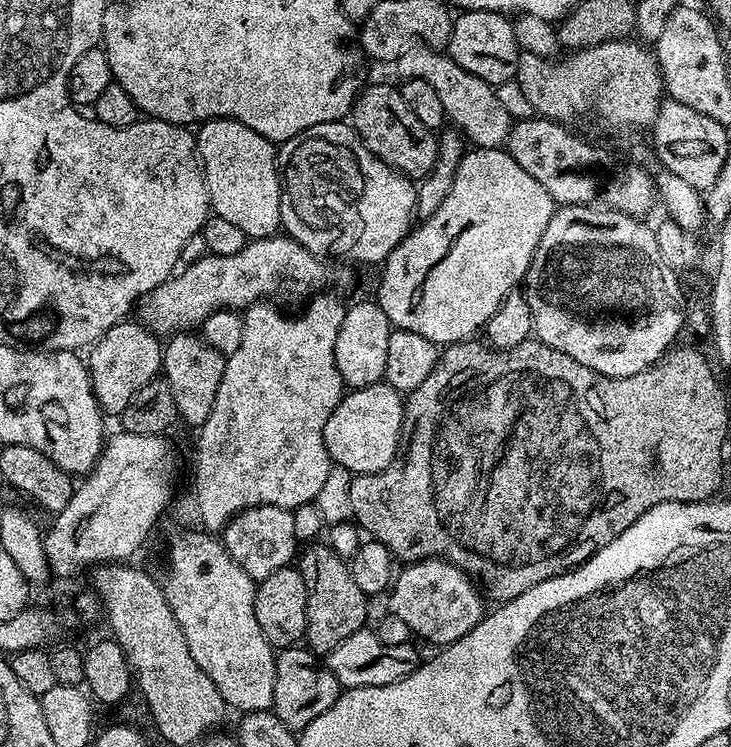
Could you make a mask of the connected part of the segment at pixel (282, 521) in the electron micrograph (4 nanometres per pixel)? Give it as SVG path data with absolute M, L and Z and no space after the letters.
M254 506L242 510L224 525L222 543L230 558L234 558L234 562L238 562L238 566L246 570L253 582L265 580L270 574L274 574L274 570L289 567L298 556L294 518L289 509L278 506Z

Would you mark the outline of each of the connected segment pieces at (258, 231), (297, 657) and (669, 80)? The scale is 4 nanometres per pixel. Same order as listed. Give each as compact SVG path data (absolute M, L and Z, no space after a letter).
M206 120L199 128L195 133L196 154L202 165L209 209L251 239L277 235L281 231L277 145L237 120Z
M293 646L282 648L276 652L276 673L274 674L274 698L271 711L282 721L287 728L302 730L318 714L330 710L341 694L341 687L334 678L334 674L323 663L316 660L307 647Z
M687 6L676 8L666 18L666 26L654 45L667 95L686 106L696 104L694 110L702 114L708 112L708 25L714 22L705 12Z

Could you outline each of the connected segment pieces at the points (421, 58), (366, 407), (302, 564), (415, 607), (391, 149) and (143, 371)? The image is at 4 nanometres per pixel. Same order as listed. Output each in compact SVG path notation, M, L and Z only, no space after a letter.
M409 46L404 49L394 62L394 68L404 80L422 78L422 82L430 82L430 86L438 93L442 102L442 110L449 121L452 120L461 136L469 145L478 148L498 148L508 139L508 131L513 126L513 118L506 114L502 102L498 102L495 87L482 78L474 78L458 62L454 62L447 51L437 50L432 46Z
M371 384L365 388L349 391L338 402L334 414L326 418L324 431L324 446L333 465L344 467L352 474L371 474L380 472L391 466L397 459L398 449L402 444L402 431L404 427L404 400L401 393L395 392L389 384Z
M312 542L307 545L308 548L299 553L298 567L302 574L302 582L306 582L306 630L304 631L304 640L307 647L316 654L327 654L338 646L338 642L346 642L350 634L361 631L368 620L368 604L370 598L355 584L354 578L348 569L349 561L343 560L334 550L329 548L327 543Z
M433 558L418 560L401 568L404 569L395 573L390 585L386 608L406 622L413 637L421 636L435 646L447 646L470 634L470 630L484 619L486 609L481 593L466 573L453 564Z
M372 84L357 95L350 113L350 123L356 135L382 162L409 178L423 178L428 175L436 161L437 133L422 126L410 106L406 106L399 87L388 84Z
M121 322L106 330L106 334L91 345L87 353L89 356L86 356L92 392L100 403L100 411L112 418L119 417L120 412L126 410L130 398L134 398L134 394L138 394L146 382L157 379L162 372L161 341L156 341L159 339L142 324L128 323Z

